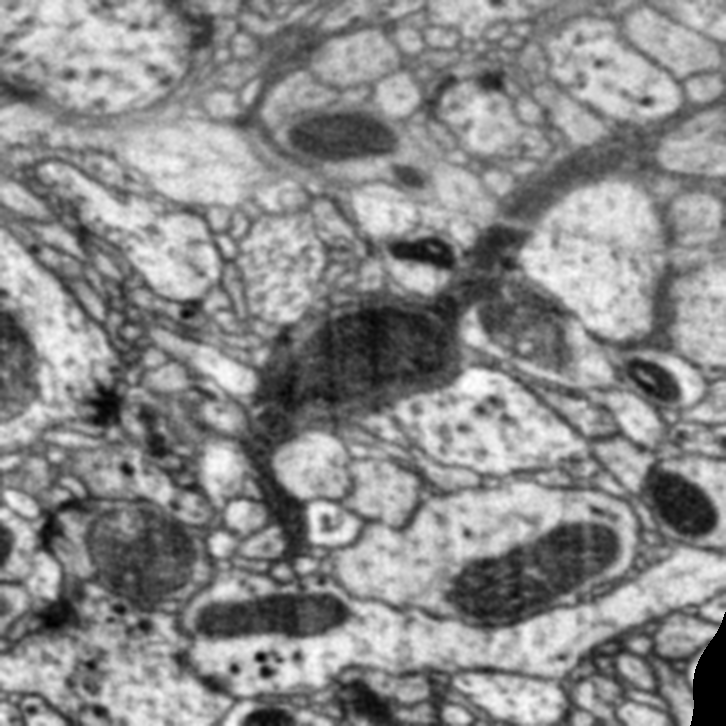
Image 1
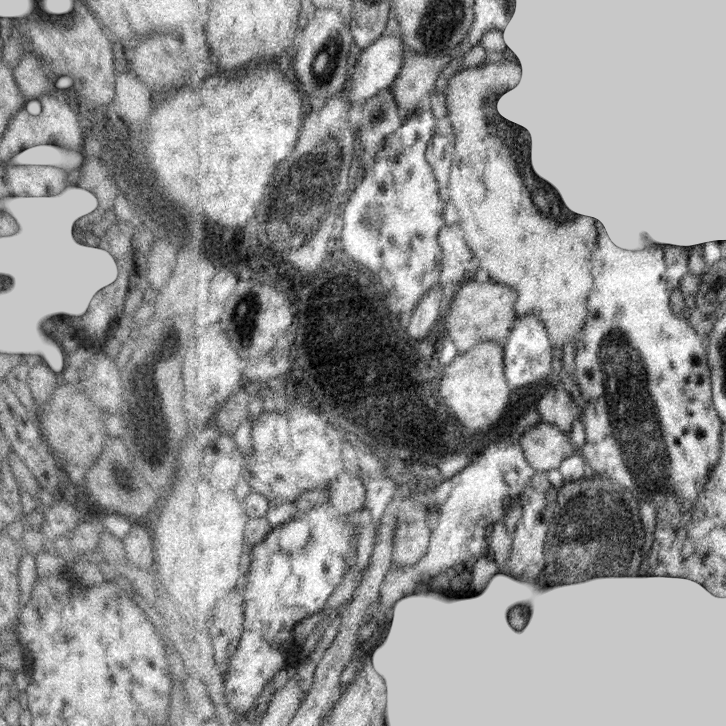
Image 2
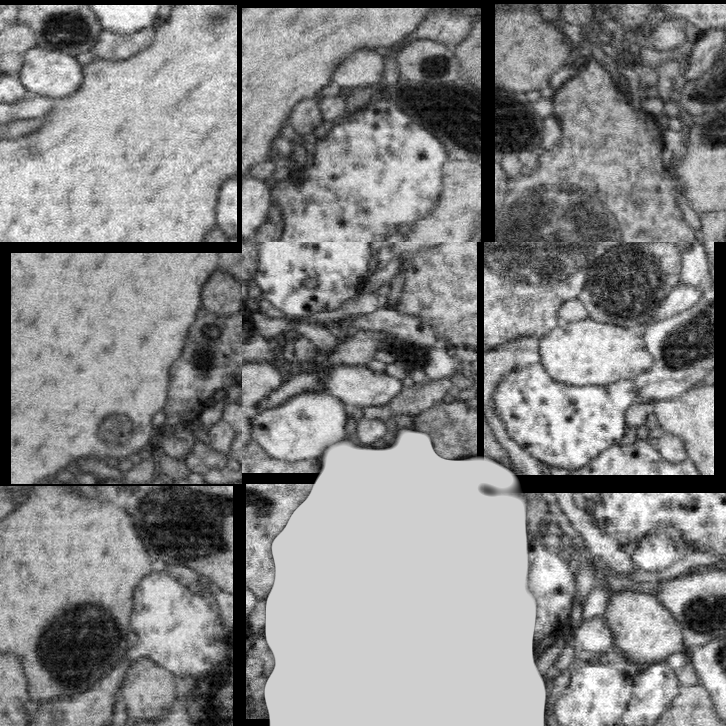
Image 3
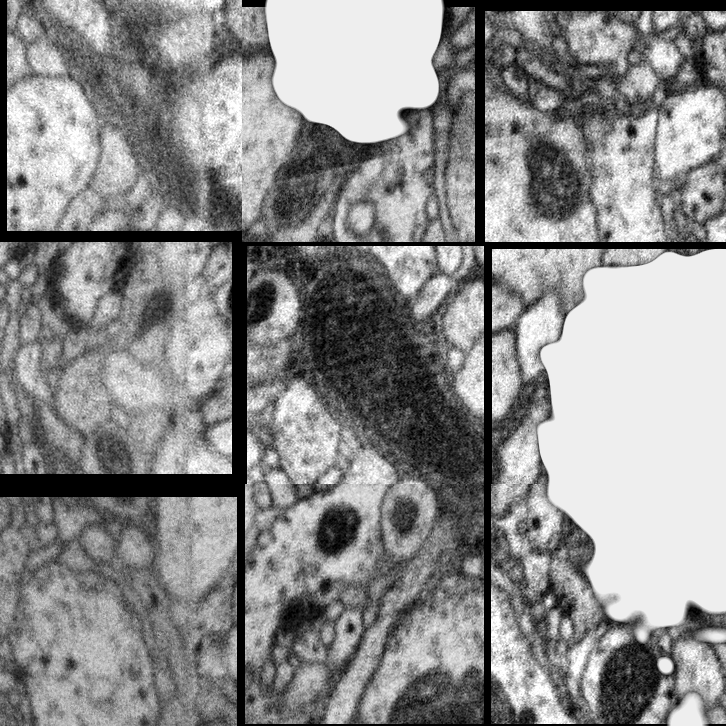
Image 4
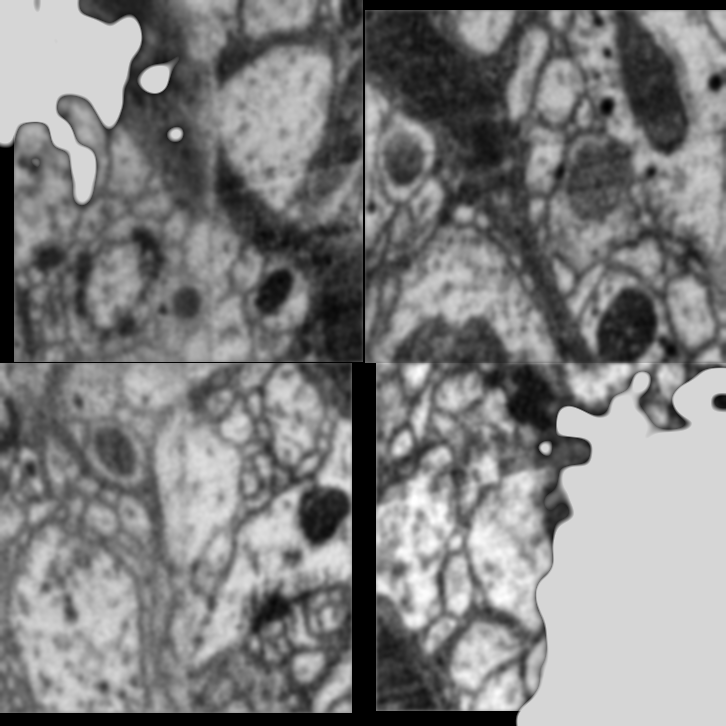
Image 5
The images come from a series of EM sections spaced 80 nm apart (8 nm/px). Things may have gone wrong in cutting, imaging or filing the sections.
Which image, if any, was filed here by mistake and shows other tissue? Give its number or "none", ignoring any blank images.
3

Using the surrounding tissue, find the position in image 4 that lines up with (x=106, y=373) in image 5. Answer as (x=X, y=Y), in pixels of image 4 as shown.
(x=108, y=376)

